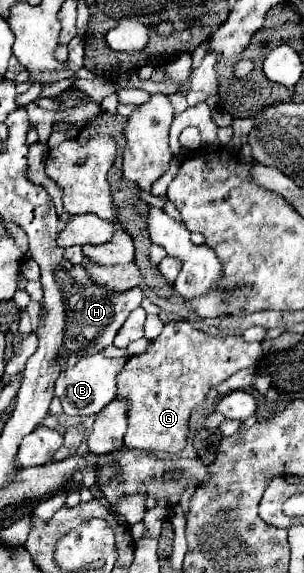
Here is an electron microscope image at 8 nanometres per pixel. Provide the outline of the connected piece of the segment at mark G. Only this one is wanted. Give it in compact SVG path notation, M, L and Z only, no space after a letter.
M169 322L165 324L163 332L149 342L147 350L143 354L131 356L117 378L117 396L125 398L129 402L127 410L127 432L125 432L125 446L131 450L161 450L177 454L185 448L187 436L189 436L189 418L191 412L207 398L211 388L217 388L221 382L225 382L235 372L257 366L257 362L263 356L261 342L245 342L241 336L235 334L219 334L211 336L197 328L193 328L189 322Z

